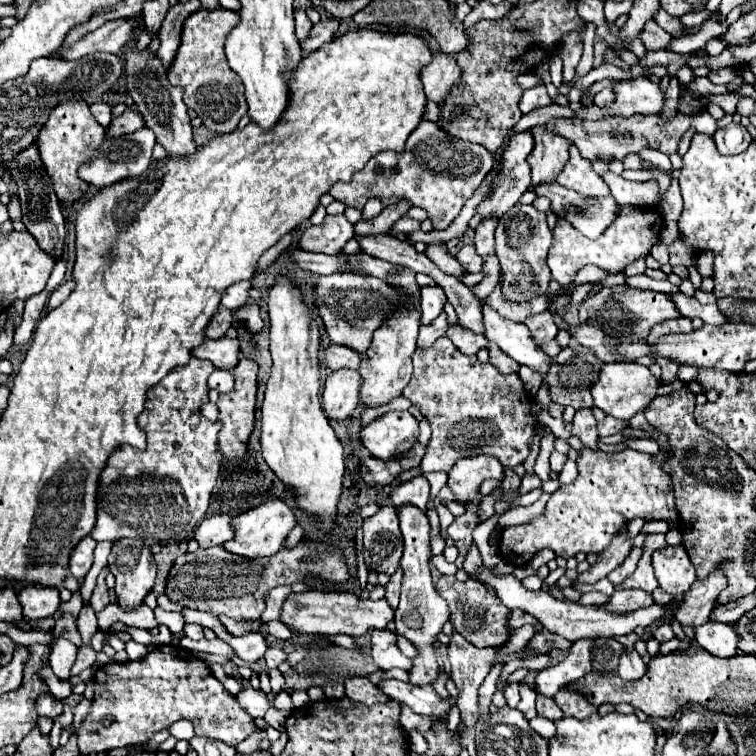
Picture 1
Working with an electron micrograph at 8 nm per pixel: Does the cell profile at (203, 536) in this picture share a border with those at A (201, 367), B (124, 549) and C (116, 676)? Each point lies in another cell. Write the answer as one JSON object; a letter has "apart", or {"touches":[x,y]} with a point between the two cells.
{"A":{"touches":[199,524]},"B":"apart","C":"apart"}

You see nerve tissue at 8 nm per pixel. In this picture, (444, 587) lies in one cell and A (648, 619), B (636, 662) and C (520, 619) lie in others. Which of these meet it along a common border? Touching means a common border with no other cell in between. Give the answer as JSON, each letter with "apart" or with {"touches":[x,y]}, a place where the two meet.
{"A":{"touches":[502,603]},"B":"apart","C":{"touches":[507,620]}}

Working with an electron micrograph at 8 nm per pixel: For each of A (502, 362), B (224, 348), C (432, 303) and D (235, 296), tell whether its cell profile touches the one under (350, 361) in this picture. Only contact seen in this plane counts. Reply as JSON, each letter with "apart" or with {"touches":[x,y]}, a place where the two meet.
{"A":"apart","B":"apart","C":"apart","D":"apart"}

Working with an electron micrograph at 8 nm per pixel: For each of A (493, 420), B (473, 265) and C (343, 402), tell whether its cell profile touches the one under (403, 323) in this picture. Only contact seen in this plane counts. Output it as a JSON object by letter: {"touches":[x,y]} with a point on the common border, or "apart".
{"A":{"touches":[411,372]},"B":"apart","C":{"touches":[361,385]}}

